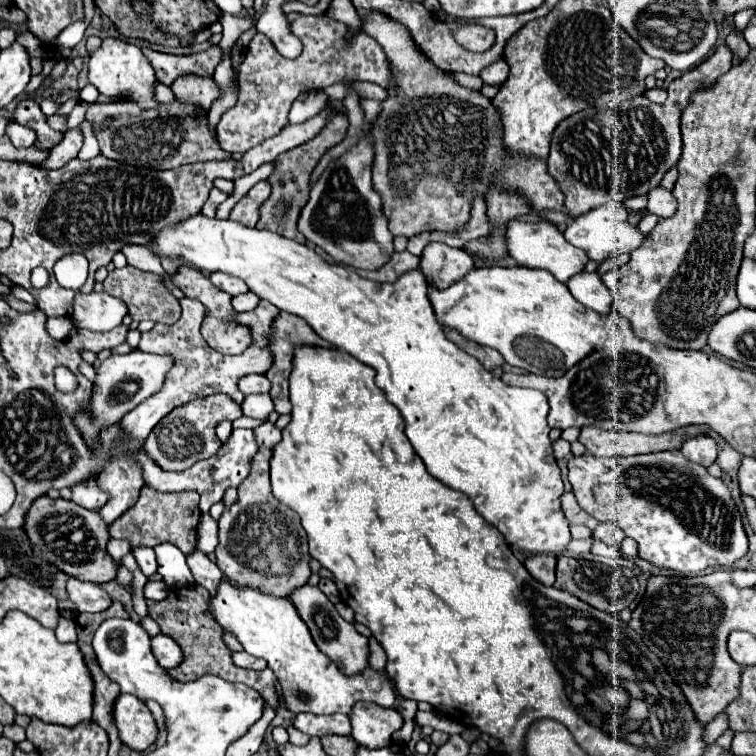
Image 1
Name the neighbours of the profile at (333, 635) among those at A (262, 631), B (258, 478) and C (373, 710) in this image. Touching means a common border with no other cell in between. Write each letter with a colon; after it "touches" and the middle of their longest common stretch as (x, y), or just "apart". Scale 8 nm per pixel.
A: touches (318, 646)
B: touches (297, 587)
C: apart

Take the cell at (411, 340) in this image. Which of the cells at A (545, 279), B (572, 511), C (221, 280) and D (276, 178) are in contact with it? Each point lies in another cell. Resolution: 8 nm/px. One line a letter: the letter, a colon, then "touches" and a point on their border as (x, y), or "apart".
A: touches (432, 307)
B: touches (562, 509)
C: touches (233, 276)
D: touches (280, 234)

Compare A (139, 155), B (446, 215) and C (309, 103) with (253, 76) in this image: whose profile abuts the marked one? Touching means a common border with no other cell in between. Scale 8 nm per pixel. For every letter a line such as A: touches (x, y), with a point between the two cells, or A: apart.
A: touches (220, 144)
B: touches (384, 55)
C: touches (296, 98)

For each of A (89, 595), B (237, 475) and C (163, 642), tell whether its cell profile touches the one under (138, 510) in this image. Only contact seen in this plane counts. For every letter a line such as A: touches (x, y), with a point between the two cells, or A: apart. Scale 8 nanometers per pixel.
A: apart
B: touches (178, 491)
C: apart

